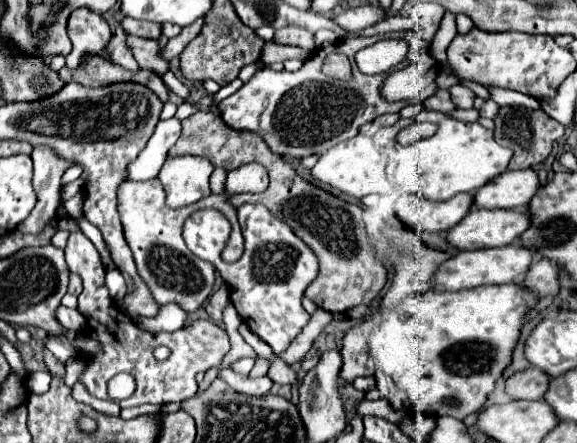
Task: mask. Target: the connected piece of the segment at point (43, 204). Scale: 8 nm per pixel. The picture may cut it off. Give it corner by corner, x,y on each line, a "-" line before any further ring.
33,146
31,158
35,166
33,188
37,192
37,204
29,218
19,226
19,230
39,234
43,226
55,216
59,188
63,186
61,178
67,168
75,166
75,162
65,162
65,158
49,150
49,146

